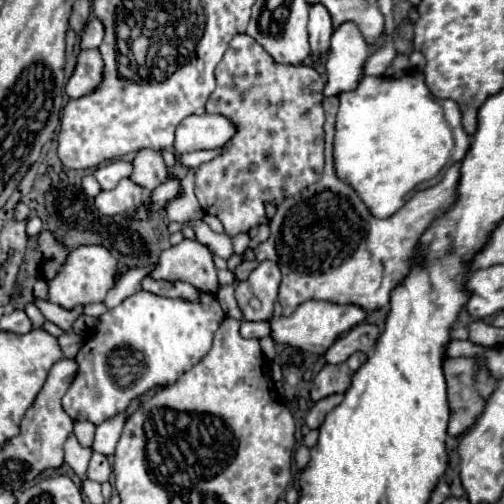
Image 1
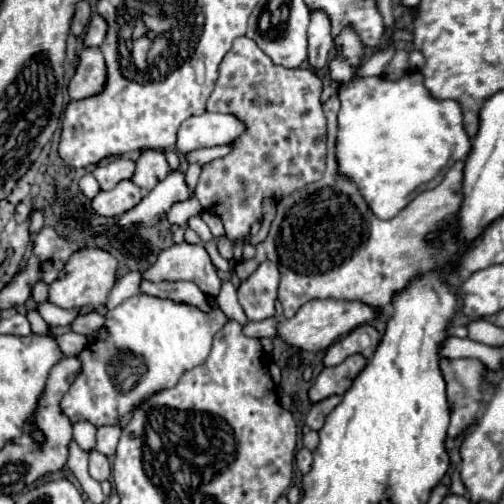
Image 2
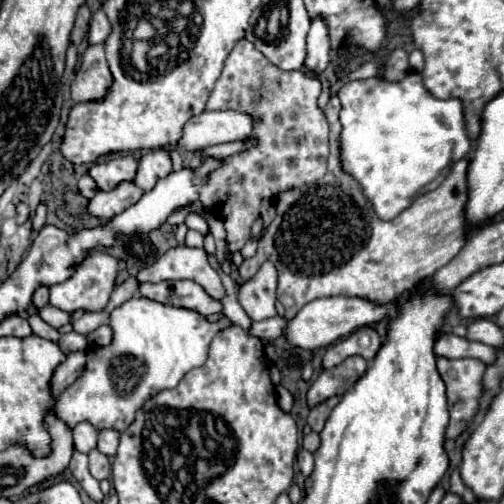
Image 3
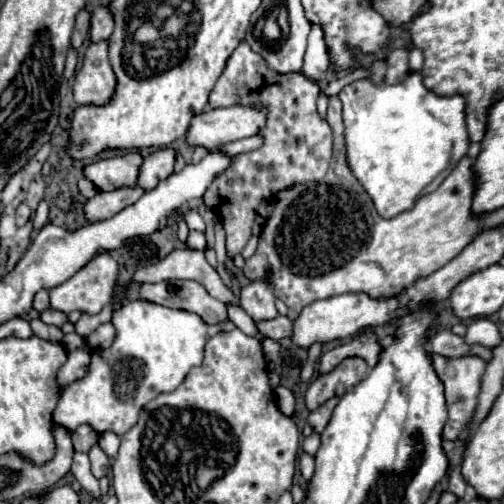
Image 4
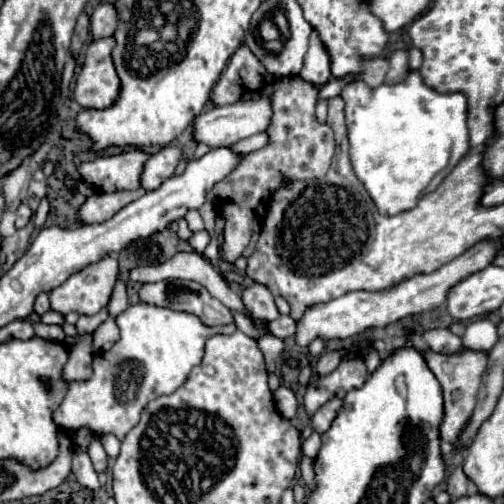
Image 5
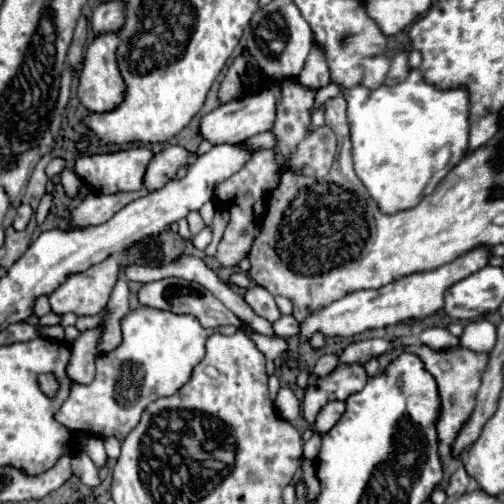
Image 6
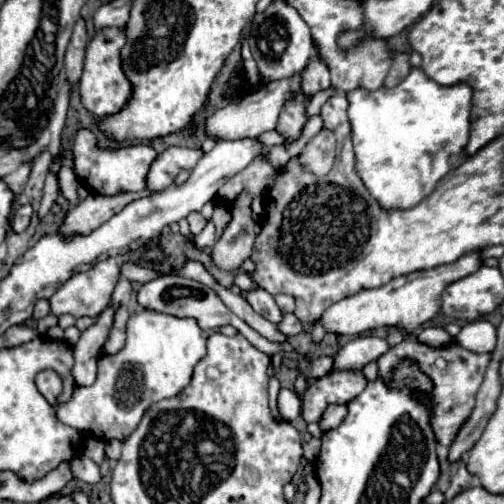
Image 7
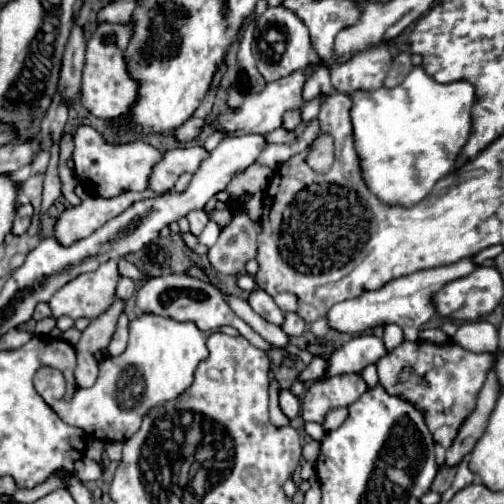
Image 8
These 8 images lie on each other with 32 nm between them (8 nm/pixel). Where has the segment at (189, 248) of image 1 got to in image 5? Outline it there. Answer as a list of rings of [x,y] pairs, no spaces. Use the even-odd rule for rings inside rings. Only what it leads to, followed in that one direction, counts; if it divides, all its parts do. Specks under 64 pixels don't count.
[[[178,252],[174,258],[170,258],[164,264],[148,266],[148,268],[132,268],[130,280],[146,284],[146,282],[160,282],[168,278],[180,278],[180,280],[194,280],[202,284],[214,298],[218,298],[224,306],[228,306],[234,312],[240,312],[244,316],[250,316],[248,308],[244,306],[240,294],[234,294],[228,286],[228,282],[200,256],[194,252]]]

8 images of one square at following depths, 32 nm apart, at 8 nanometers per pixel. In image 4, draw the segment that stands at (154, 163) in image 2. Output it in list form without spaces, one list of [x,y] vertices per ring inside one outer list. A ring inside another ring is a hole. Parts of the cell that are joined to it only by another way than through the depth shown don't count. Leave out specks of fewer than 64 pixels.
[[[162,148],[162,150],[146,156],[144,164],[140,168],[138,186],[142,186],[144,190],[152,190],[158,186],[160,180],[166,180],[174,170],[176,154],[178,152],[174,148]]]

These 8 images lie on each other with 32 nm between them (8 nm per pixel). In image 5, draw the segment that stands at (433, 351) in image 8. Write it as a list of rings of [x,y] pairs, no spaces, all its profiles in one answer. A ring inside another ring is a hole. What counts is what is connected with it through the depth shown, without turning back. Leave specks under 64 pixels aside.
[[[420,350],[428,368],[434,372],[436,380],[442,386],[444,396],[444,420],[440,424],[440,438],[444,442],[454,442],[460,436],[460,430],[468,424],[472,410],[476,406],[476,394],[480,388],[480,378],[484,374],[484,368],[488,366],[488,358],[484,352],[474,350],[462,350],[458,354],[438,354],[432,350]]]

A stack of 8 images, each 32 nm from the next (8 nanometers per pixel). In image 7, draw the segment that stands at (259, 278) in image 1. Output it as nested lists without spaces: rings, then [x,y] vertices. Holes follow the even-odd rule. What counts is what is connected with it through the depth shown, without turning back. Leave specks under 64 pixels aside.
[[[262,288],[250,290],[248,296],[246,296],[246,300],[248,300],[250,306],[254,308],[254,312],[258,312],[260,316],[264,316],[266,320],[270,320],[270,322],[274,322],[274,324],[278,324],[278,322],[282,320],[282,312],[280,312],[280,308],[276,306],[274,298],[272,298],[268,292],[264,292]]]

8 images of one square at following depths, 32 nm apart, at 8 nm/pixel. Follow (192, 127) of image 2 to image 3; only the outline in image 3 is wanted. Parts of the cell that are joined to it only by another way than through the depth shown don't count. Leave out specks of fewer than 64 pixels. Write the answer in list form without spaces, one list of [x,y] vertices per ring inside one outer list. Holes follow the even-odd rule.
[[[204,110],[202,114],[188,120],[180,144],[186,150],[198,150],[244,140],[252,134],[256,120],[256,116],[240,110]]]

